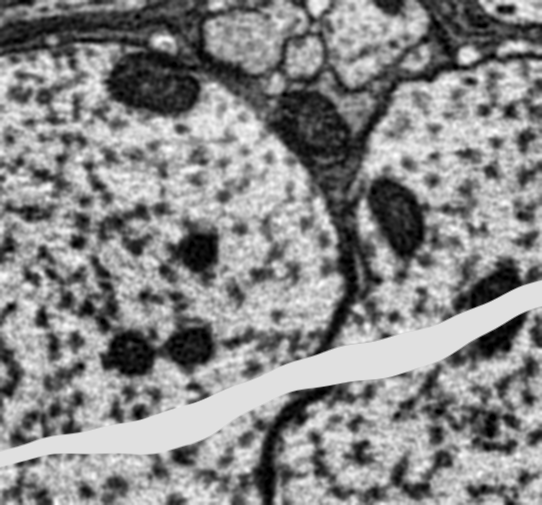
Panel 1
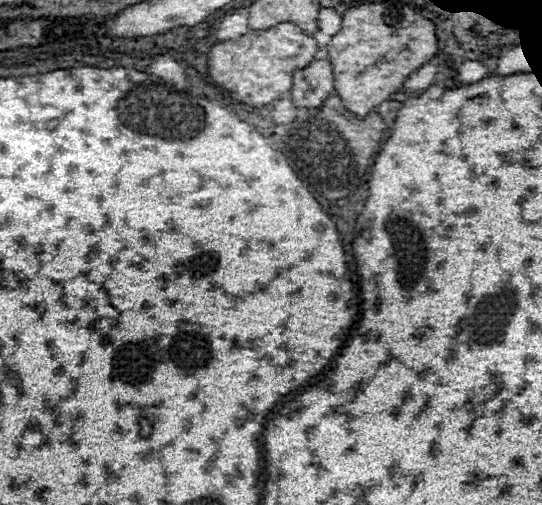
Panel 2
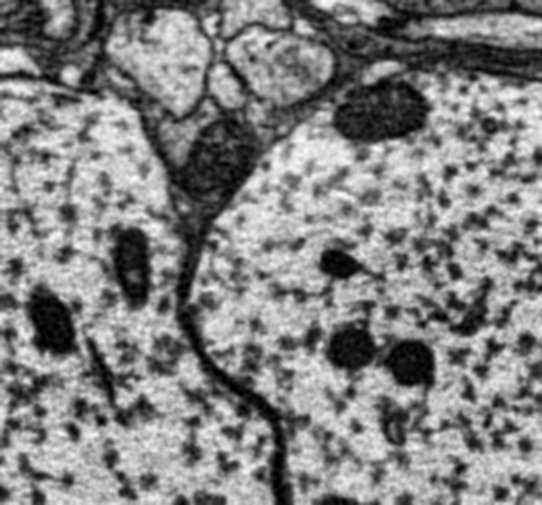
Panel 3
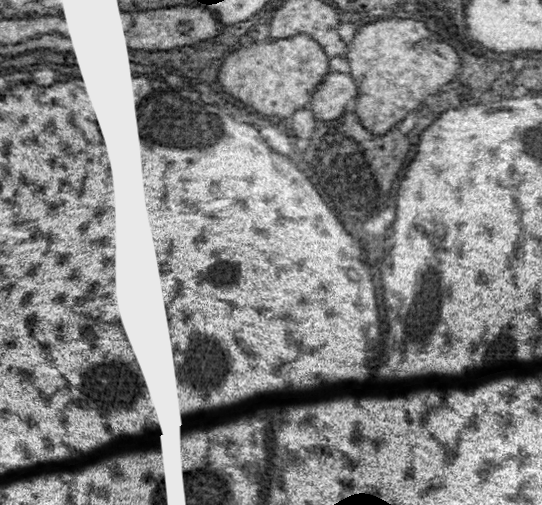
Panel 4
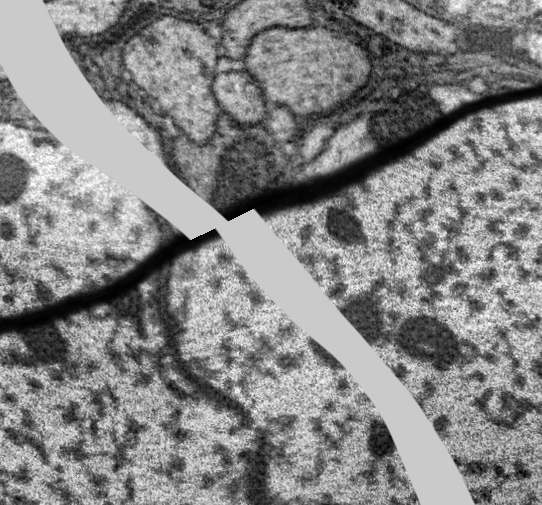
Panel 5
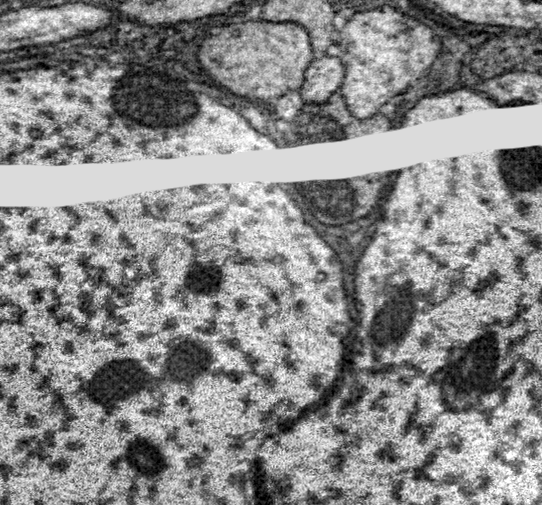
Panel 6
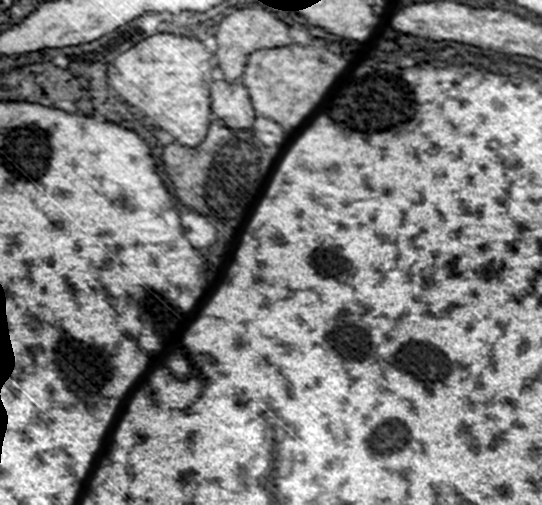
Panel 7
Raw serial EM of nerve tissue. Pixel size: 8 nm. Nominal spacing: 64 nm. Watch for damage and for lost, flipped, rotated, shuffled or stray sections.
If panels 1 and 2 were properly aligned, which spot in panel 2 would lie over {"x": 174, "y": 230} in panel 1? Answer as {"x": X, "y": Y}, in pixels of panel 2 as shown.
{"x": 179, "y": 247}

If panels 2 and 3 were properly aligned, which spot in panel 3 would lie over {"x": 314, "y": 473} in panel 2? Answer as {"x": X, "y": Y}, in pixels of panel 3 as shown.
{"x": 227, "y": 473}

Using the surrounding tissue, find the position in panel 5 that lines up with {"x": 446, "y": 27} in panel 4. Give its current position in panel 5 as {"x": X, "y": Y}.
{"x": 133, "y": 16}

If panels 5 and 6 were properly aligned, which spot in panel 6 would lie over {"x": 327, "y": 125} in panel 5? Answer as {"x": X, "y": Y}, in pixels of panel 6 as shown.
{"x": 246, "y": 106}

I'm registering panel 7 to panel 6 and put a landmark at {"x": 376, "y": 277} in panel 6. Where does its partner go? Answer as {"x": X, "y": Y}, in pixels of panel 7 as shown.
{"x": 182, "y": 272}

